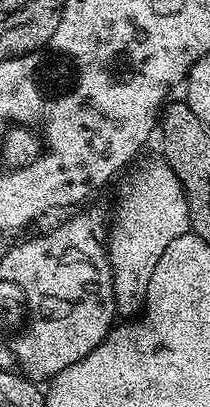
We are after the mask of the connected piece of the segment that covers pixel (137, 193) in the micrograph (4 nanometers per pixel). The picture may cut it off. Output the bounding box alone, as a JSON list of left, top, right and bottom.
[106,159,189,310]

